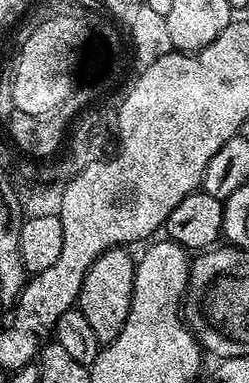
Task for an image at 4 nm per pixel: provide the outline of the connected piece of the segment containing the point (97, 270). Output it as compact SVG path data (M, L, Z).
M120 246L101 253L87 267L87 272L83 275L83 284L79 288L77 307L81 314L85 314L89 327L93 329L93 334L97 334L97 342L101 346L113 343L129 318L137 260L127 252L130 251Z

